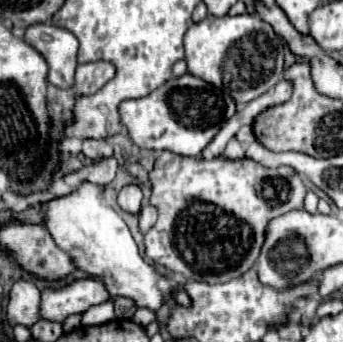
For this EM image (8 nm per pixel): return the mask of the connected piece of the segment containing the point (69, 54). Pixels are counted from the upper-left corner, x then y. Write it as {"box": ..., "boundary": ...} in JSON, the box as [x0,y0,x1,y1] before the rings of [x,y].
{"box":[25,23,79,89],"boundary":[[[37,23],[25,29],[25,41],[35,47],[49,65],[49,83],[61,89],[73,87],[79,41],[67,29]]]}

